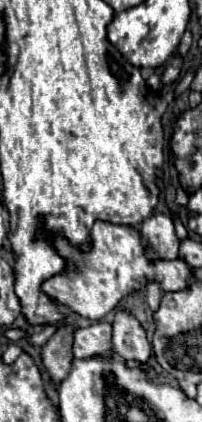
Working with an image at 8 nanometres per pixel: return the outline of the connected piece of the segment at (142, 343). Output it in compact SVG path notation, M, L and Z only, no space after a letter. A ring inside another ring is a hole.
M117 311L113 319L113 349L123 359L147 361L151 355L151 345L145 337L141 323L127 311Z

